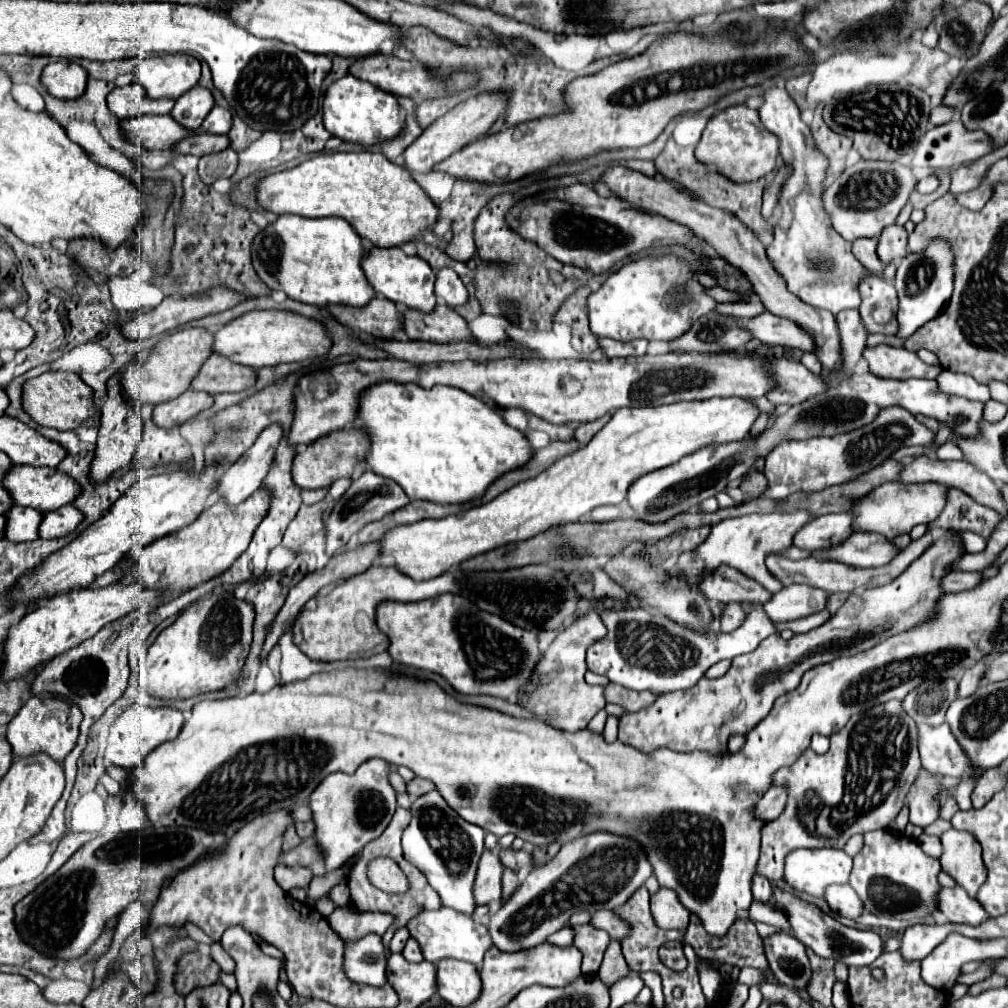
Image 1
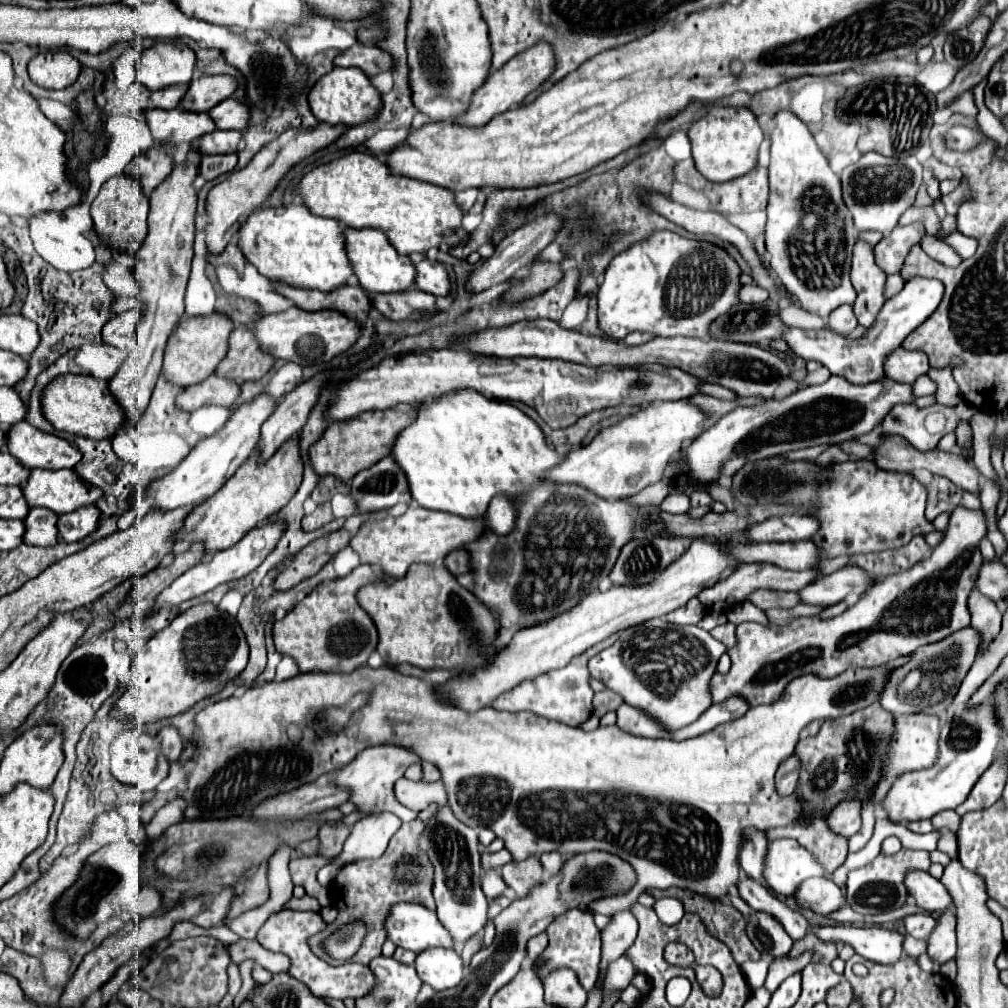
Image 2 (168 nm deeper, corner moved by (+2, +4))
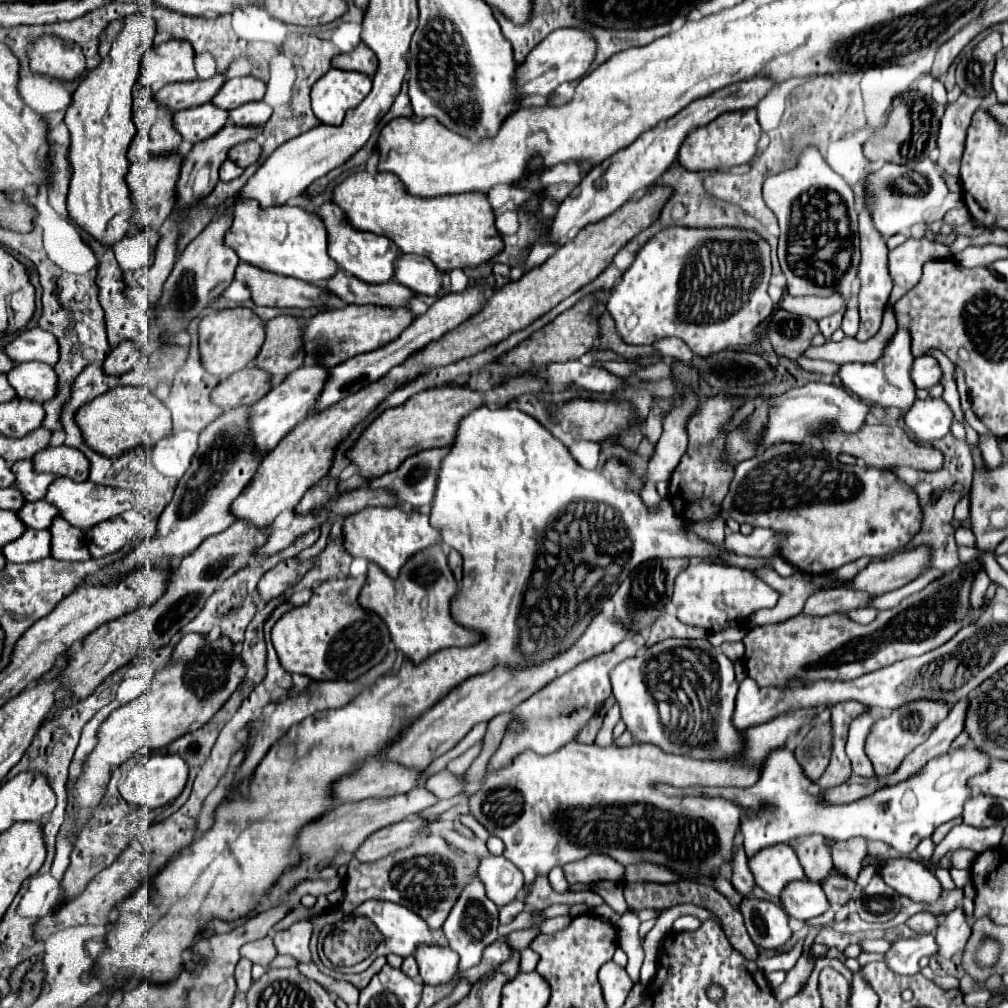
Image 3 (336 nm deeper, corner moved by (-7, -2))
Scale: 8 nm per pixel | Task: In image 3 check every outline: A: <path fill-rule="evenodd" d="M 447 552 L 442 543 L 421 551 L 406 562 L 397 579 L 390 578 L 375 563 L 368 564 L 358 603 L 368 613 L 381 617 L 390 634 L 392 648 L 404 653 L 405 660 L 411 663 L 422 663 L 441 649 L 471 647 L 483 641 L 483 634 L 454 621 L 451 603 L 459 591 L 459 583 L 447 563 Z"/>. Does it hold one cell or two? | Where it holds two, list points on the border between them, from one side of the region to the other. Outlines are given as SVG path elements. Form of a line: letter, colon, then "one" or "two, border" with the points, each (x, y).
A: one

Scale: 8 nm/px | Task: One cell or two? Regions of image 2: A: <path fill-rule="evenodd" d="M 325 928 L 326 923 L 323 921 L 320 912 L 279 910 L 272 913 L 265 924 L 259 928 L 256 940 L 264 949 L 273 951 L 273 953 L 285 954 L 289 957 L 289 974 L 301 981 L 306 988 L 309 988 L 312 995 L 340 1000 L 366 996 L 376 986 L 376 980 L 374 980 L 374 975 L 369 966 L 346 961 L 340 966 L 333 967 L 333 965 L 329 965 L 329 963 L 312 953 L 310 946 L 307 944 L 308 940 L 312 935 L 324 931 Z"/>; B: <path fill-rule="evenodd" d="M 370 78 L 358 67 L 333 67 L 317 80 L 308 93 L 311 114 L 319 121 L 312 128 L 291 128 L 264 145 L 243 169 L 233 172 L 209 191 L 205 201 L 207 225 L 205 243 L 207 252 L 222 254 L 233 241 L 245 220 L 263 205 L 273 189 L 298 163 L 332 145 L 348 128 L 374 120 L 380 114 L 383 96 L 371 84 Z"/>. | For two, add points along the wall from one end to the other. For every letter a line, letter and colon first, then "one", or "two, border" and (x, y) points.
A: one
B: two, border (319, 122), (322, 121), (333, 125), (341, 123), (348, 127)

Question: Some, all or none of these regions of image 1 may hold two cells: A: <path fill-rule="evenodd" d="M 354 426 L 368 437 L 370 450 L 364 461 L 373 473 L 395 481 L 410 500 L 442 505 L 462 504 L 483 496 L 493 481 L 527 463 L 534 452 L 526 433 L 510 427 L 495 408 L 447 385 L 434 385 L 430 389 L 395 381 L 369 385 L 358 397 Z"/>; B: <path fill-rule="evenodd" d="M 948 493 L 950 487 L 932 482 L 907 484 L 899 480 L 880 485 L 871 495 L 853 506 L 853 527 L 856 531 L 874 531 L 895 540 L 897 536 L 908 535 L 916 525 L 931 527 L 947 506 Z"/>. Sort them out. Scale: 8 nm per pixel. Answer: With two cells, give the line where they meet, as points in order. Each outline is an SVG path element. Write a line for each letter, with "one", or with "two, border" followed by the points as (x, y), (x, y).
A: one
B: one

